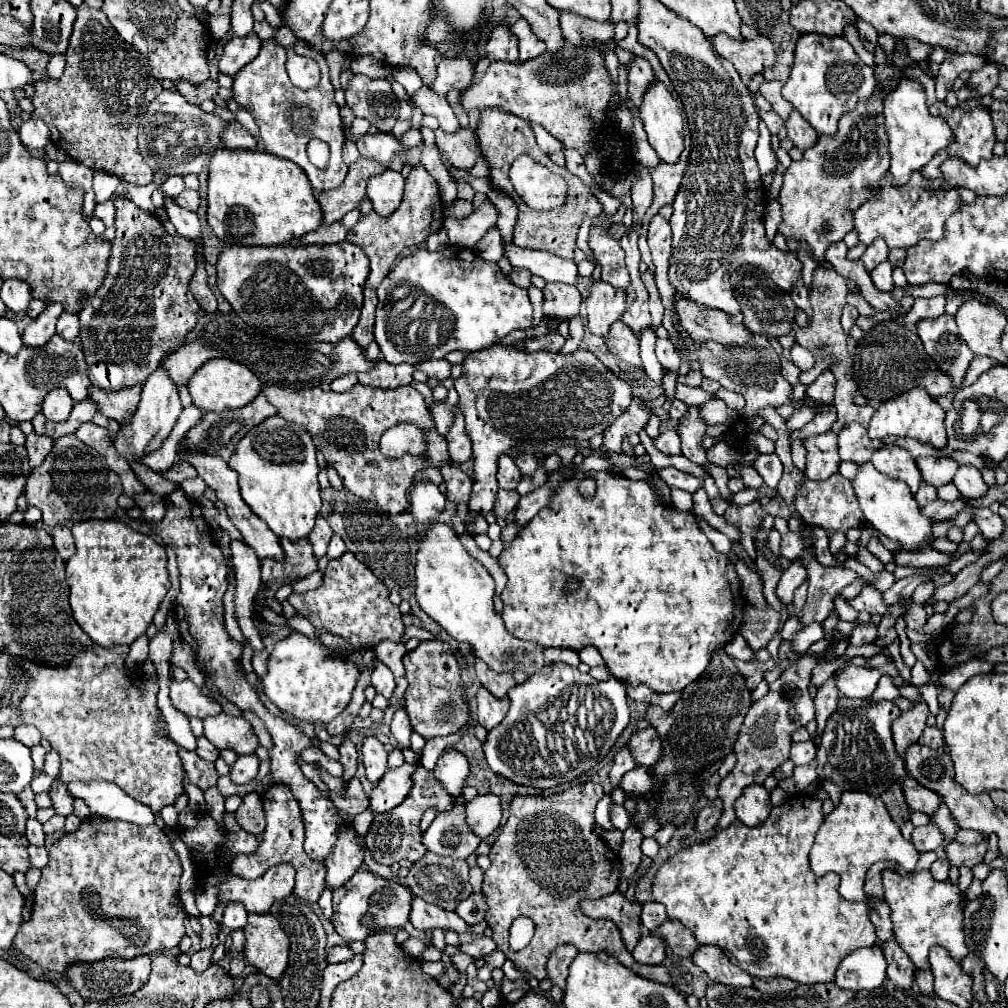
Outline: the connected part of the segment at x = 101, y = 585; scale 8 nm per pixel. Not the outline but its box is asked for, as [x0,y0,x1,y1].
[67,521,171,647]

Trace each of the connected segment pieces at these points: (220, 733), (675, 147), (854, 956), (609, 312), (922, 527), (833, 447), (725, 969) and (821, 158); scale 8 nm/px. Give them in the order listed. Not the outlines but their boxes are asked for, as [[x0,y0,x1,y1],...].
[[203,713,259,755],[641,83,683,163],[835,945,885,991],[587,281,625,337],[853,461,931,549],[805,431,839,481],[691,945,751,987],[779,93,889,263]]

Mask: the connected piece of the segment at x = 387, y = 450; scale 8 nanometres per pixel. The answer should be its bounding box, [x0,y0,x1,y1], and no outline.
[381,423,427,458]

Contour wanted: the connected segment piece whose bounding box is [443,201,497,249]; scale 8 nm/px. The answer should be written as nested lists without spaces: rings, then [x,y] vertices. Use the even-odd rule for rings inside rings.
[[[485,201],[483,205],[475,205],[475,211],[469,217],[445,219],[443,227],[453,247],[459,245],[465,249],[473,249],[475,243],[489,231],[489,227],[495,225],[495,221],[497,221],[497,211],[489,201]]]

